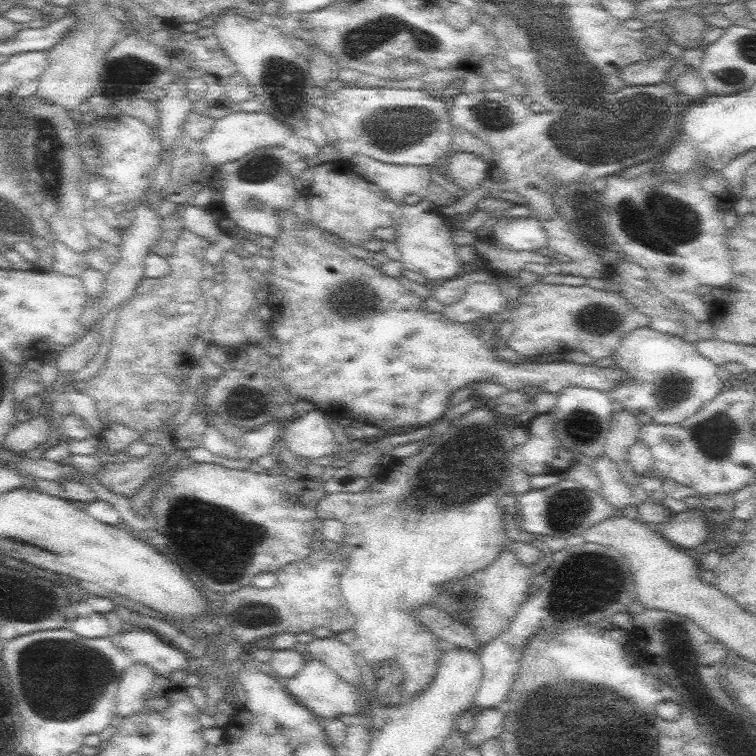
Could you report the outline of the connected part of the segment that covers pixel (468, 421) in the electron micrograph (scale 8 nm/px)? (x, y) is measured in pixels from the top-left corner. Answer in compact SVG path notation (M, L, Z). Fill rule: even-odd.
M482 406L482 408L476 408L476 410L456 417L444 434L441 434L438 438L432 438L426 446L422 446L422 449L417 454L410 457L393 457L390 459L389 462L382 467L383 471L380 473L380 476L378 476L378 480L370 480L370 483L364 490L354 493L339 491L328 494L318 503L317 518L322 518L322 520L341 520L346 527L344 544L345 548L349 549L351 554L349 556L349 565L345 568L345 571L340 577L340 588L344 595L345 602L348 603L356 619L356 625L353 629L356 634L354 640L356 653L362 655L367 663L372 666L375 676L379 668L383 667L384 663L396 661L401 666L401 670L405 672L405 676L403 676L404 682L401 684L402 704L414 699L415 696L419 695L428 685L431 685L439 669L439 662L443 655L443 651L446 648L445 643L440 640L438 636L434 635L430 629L424 627L422 622L417 620L417 616L415 616L417 608L424 605L433 605L433 600L447 587L448 583L465 583L466 578L473 572L482 571L487 566L490 566L505 548L511 548L511 550L515 552L516 558L522 564L525 564L525 566L532 566L543 557L543 552L536 545L522 541L516 543L512 539L509 539L507 528L504 524L503 516L508 509L501 506L499 501L502 496L512 494L512 492L510 492L511 471L514 465L510 462L510 455L515 446L515 441L512 440L512 434L510 434L506 422L504 422L498 414L494 414L490 408Z

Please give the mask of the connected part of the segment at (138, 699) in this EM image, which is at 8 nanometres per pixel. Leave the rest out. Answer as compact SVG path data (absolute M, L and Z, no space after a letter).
M139 662L124 671L117 692L118 717L128 717L142 710L156 677L156 671L149 664Z

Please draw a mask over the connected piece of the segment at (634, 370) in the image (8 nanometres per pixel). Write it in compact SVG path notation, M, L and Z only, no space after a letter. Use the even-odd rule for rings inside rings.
M646 325L643 328L635 329L622 340L620 347L612 354L613 366L626 372L628 378L618 388L610 390L616 409L629 411L636 415L638 421L643 425L663 423L674 425L691 418L698 413L700 408L721 394L725 387L722 380L724 374L721 369L716 367L712 360L704 358L696 350L692 340L684 340L684 338L686 336L680 338L680 335L670 335L660 329L652 329Z

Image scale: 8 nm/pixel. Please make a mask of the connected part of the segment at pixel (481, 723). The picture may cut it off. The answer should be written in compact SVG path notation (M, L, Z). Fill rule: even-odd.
M498 704L494 708L486 708L475 720L475 727L467 733L470 746L480 746L484 741L501 736L505 727L506 708Z

